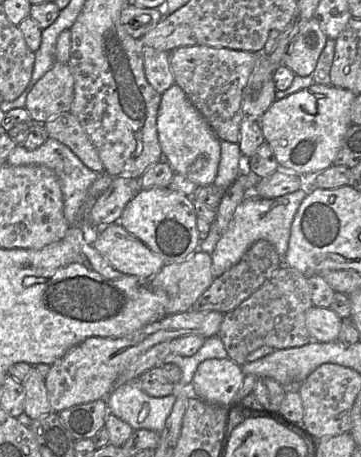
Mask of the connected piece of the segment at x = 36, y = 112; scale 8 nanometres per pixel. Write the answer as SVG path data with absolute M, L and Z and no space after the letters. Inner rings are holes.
M55 61L27 95L25 109L31 118L44 124L50 118L68 112L74 98L73 75L67 63Z

